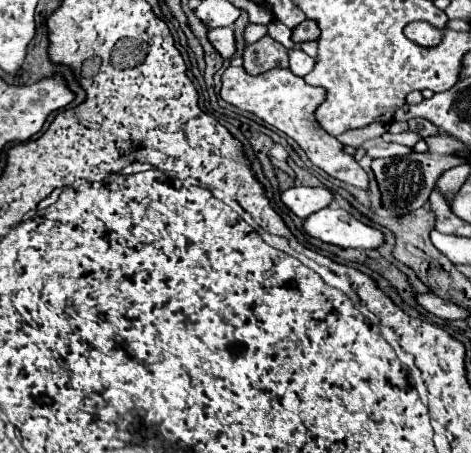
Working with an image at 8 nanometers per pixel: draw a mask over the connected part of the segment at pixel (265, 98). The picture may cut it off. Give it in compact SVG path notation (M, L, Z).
M230 66L223 71L221 83L223 83L221 97L229 105L257 115L265 123L273 125L275 129L291 137L307 153L307 159L319 169L323 169L327 175L349 185L355 185L359 189L367 189L367 173L359 167L359 163L351 155L343 151L343 145L335 137L321 129L321 125L315 119L315 109L319 107L319 103L323 103L325 89L307 85L301 77L295 77L289 68L275 68L257 77L251 77L245 73L242 66Z

